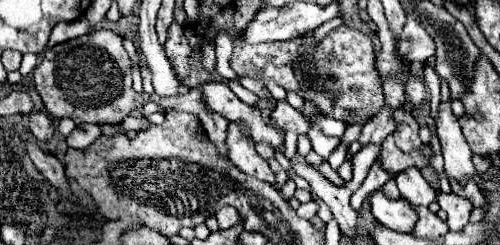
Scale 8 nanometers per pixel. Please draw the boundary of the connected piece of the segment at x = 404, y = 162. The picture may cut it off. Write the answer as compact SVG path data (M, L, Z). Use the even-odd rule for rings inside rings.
M389 134L383 144L381 144L381 154L379 154L379 160L383 162L383 168L395 176L397 172L409 168L409 166L415 166L421 170L421 164L425 164L425 160L431 160L433 158L433 150L429 144L425 144L425 152L401 152L393 140L393 134Z

